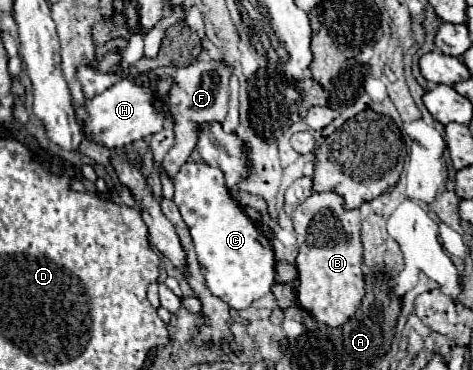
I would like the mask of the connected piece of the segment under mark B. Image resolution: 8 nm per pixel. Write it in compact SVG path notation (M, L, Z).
M311 193L295 211L293 211L293 227L297 235L297 305L309 311L317 323L325 327L341 327L345 325L361 305L361 297L365 295L365 277L363 277L363 243L359 237L361 219L359 209L345 211L343 199L335 193Z

